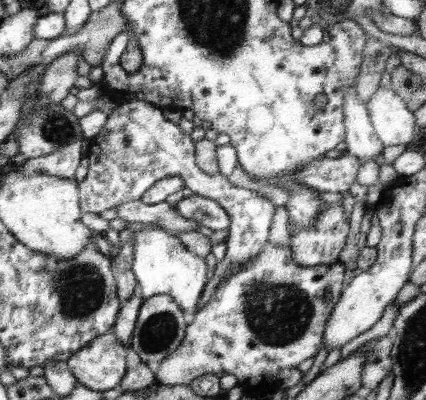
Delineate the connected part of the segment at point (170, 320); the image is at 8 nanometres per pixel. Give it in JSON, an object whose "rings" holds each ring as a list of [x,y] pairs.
{"rings":[[[164,294],[144,299],[138,312],[130,348],[138,353],[144,363],[153,360],[162,363],[183,343],[188,323],[189,317],[174,297]]]}

